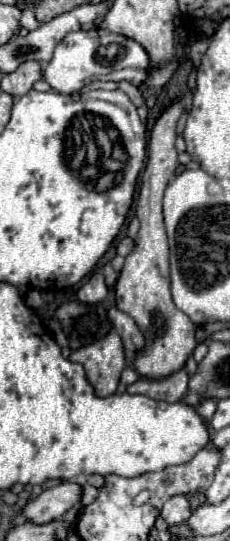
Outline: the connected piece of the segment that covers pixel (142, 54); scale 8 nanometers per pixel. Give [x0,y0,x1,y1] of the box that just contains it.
[45,28,149,94]

